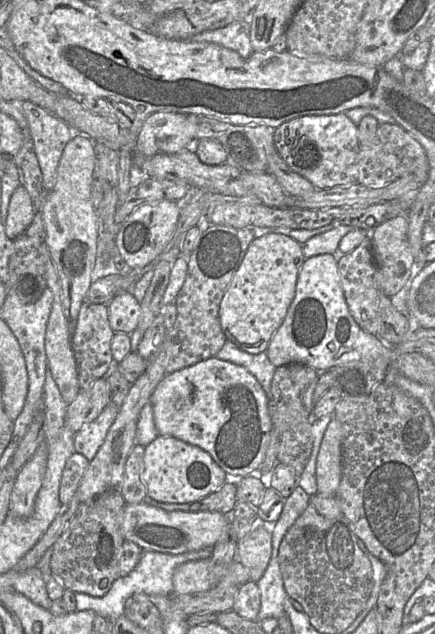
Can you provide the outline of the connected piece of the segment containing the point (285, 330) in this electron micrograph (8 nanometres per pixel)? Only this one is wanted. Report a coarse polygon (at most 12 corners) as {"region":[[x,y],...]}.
{"region":[[333,254],[305,259],[265,351],[318,372],[390,355],[351,315]]}

